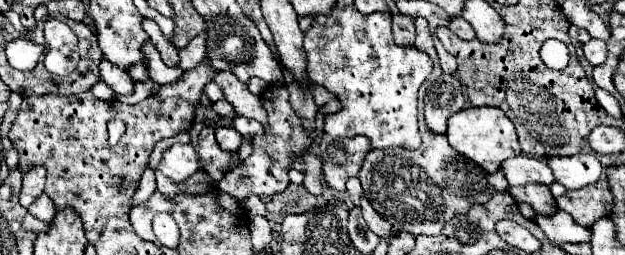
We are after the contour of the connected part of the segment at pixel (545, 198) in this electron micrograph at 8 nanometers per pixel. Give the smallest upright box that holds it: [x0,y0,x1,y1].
[511,184,557,216]

